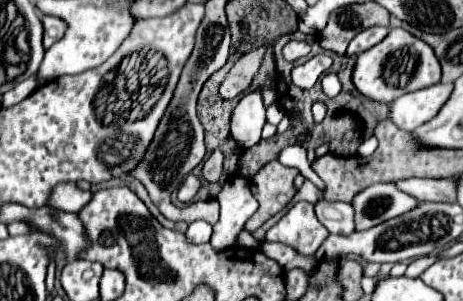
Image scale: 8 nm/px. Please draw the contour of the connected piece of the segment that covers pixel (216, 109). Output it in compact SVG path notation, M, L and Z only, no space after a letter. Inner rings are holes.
M214 74L202 88L200 100L198 100L198 116L202 120L202 126L206 130L206 148L222 150L224 152L224 172L218 184L210 184L210 198L218 194L224 180L230 178L230 174L236 172L236 162L240 156L240 150L230 136L230 114L234 106L238 104L238 98L224 100L218 96L218 84L222 80L222 74Z

